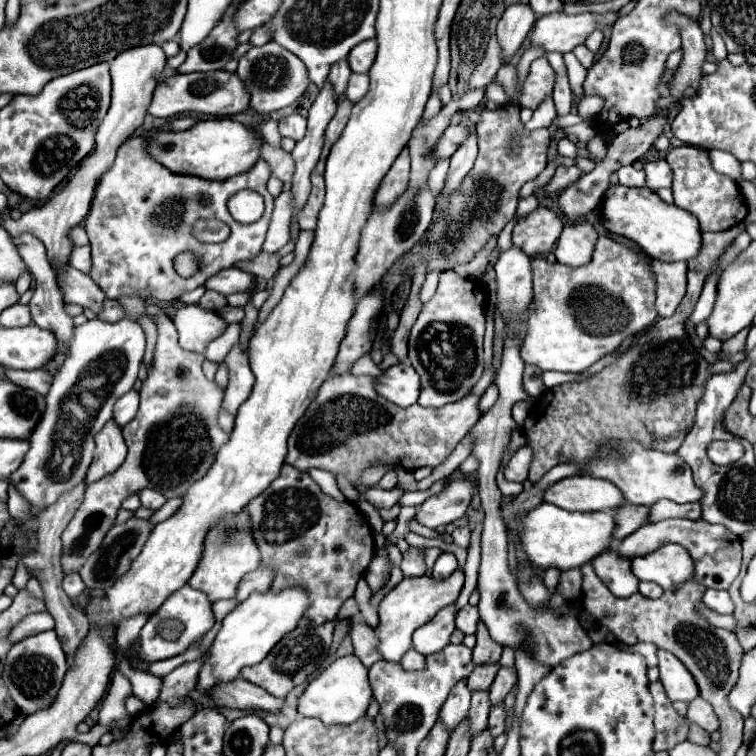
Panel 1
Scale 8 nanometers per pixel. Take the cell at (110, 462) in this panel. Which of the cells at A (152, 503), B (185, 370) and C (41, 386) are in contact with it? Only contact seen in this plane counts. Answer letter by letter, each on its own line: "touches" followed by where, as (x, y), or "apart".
A: apart
B: touches (121, 463)
C: apart

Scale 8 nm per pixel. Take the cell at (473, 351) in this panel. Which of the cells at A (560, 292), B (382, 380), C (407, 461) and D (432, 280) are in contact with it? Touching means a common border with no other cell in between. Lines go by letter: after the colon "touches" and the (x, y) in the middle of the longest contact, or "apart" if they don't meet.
A: apart
B: touches (418, 377)
C: touches (443, 405)
D: touches (435, 289)

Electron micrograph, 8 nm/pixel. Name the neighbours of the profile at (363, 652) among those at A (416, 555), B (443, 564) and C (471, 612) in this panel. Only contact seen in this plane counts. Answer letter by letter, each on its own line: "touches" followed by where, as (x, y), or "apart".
A: apart
B: apart
C: apart

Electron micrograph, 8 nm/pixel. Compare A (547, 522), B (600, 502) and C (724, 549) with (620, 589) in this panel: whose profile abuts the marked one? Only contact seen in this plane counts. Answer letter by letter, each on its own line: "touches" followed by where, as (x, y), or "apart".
A: touches (600, 554)
B: apart
C: touches (621, 556)

